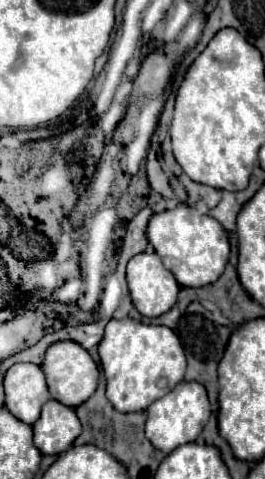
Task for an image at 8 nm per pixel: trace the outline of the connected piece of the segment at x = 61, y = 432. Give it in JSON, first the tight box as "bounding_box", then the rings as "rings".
{"bounding_box":[34,398,80,454],"rings":[[[50,398],[34,424],[34,444],[42,454],[62,454],[72,446],[80,432],[80,420],[74,408]]]}

